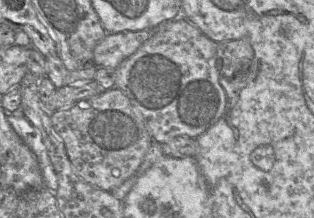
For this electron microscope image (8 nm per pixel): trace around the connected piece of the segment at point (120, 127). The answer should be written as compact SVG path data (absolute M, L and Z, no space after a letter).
M116 87L51 112L50 122L65 146L75 173L86 183L107 192L135 174L153 140L141 115L129 98Z

